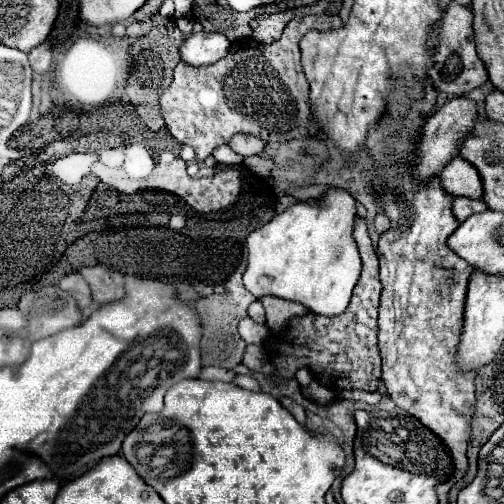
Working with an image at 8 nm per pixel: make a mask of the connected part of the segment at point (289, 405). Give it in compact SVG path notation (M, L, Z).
M280 400L280 404L282 404L298 422L304 422L306 416L304 416L304 408L302 408L300 404L296 404L294 400Z

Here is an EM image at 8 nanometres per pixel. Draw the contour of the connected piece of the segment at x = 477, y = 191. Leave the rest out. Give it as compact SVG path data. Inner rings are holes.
M454 158L442 172L440 172L440 184L450 196L464 196L464 198L482 198L482 180L476 168L468 164L466 160Z

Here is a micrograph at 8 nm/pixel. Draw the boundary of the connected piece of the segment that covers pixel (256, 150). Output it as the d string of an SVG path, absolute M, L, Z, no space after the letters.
M238 134L230 140L230 148L240 154L240 156L256 156L264 152L264 140L256 138L256 136L246 136L246 134Z

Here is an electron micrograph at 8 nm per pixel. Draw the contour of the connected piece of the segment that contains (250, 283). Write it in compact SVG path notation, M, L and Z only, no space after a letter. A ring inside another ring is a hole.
M330 190L320 206L294 204L268 224L248 234L248 268L244 286L256 296L276 296L298 302L320 316L342 314L360 276L360 254L352 240L356 216L354 198L342 190Z

